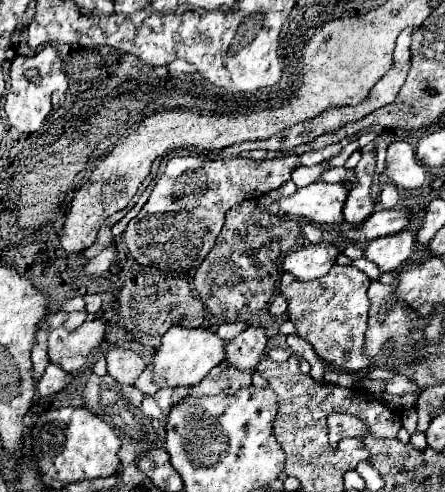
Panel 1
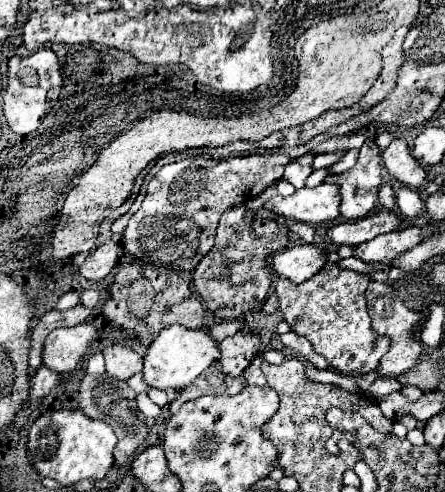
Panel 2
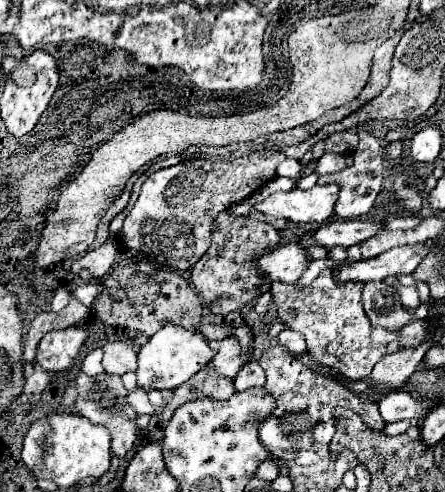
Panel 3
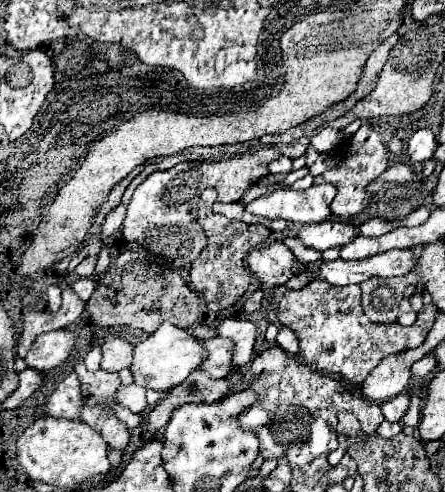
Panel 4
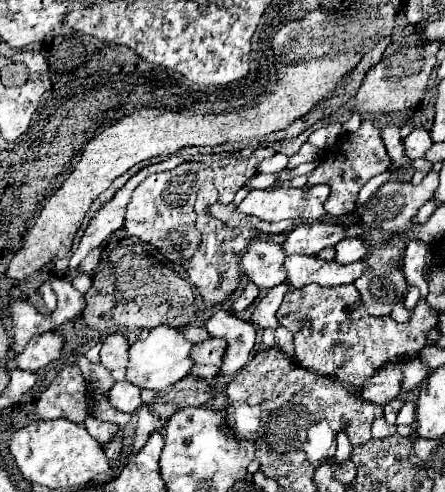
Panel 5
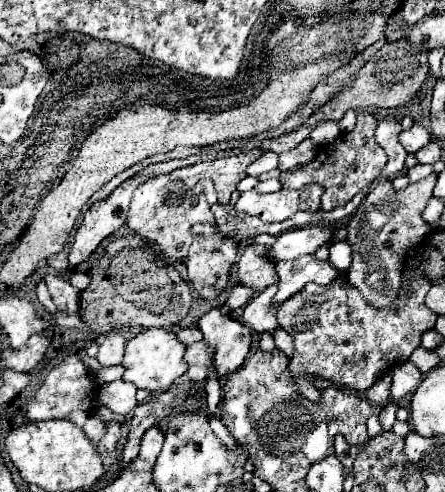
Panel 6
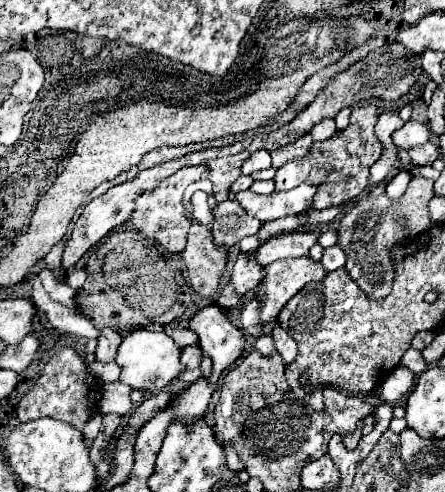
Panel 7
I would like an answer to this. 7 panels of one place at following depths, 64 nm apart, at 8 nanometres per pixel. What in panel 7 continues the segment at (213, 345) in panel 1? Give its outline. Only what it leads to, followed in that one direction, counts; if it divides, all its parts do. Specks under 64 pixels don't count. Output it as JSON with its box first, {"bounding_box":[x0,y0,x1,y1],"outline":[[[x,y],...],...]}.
{"bounding_box":[114,328,184,394],"outline":[[[146,328],[134,330],[122,338],[114,362],[122,368],[118,382],[150,394],[160,392],[172,378],[176,378],[184,370],[180,362],[180,348],[174,344],[174,340],[164,332],[152,332]]]}

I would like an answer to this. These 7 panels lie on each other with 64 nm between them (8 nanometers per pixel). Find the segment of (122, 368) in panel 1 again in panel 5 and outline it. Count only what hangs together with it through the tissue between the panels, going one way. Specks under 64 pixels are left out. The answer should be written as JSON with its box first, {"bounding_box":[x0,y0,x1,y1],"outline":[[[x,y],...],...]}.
{"bounding_box":[100,334,128,370],"outline":[[[110,334],[102,342],[100,350],[100,364],[108,370],[126,368],[128,362],[128,340],[122,334]]]}

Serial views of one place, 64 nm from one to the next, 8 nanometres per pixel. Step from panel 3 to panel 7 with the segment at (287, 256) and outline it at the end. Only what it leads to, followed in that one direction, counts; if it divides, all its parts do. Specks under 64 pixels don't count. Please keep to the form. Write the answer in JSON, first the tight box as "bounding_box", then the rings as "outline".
{"bounding_box":[230,252,262,294],"outline":[[[252,252],[240,254],[238,260],[234,262],[234,270],[230,276],[230,284],[234,288],[236,294],[246,294],[250,290],[254,290],[260,284],[262,276],[262,266],[256,264],[256,260],[252,260]]]}

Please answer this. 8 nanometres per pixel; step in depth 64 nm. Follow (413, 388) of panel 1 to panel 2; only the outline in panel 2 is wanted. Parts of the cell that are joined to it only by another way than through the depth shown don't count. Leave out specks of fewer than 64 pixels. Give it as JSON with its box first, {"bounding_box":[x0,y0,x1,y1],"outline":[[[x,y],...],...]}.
{"bounding_box":[366,378,402,400],"outline":[[[378,378],[368,390],[366,390],[366,394],[370,396],[370,398],[374,398],[374,400],[380,400],[382,396],[386,396],[386,394],[392,394],[392,392],[398,392],[402,388],[402,384],[398,382],[398,380],[388,380],[388,378]]]}

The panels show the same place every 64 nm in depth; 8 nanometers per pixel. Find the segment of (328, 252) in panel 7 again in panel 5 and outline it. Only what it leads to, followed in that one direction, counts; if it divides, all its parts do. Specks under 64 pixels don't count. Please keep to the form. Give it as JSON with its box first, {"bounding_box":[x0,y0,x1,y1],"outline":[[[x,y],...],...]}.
{"bounding_box":[334,238,366,266],"outline":[[[344,238],[334,246],[334,250],[336,250],[334,262],[344,264],[344,266],[360,260],[366,254],[366,248],[364,248],[360,238]]]}

